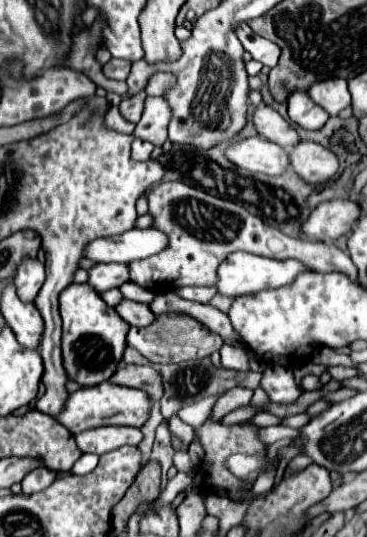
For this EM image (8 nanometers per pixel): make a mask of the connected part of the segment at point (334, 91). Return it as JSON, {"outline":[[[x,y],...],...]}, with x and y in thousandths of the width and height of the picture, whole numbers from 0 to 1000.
{"outline":[[[937,147],[916,151],[872,151],[872,158],[850,158],[839,169],[850,188],[888,203],[899,218],[921,218],[921,210],[943,199],[954,199],[954,169],[948,155]]]}

